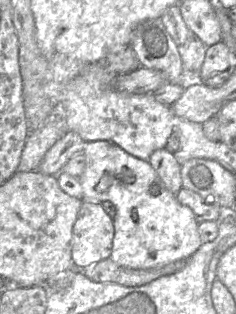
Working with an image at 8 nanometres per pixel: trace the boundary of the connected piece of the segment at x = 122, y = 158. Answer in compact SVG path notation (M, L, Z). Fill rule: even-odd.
M94 141L94 142L84 142L84 147L82 152L84 153L86 165L84 172L78 177L80 184L82 186L83 190L83 197L82 202L93 202L93 203L102 203L104 201L109 201L112 204L114 204L116 208L116 215L113 219L114 222L114 238L113 238L113 244L112 244L112 252L110 255L110 259L118 264L119 266L131 268L131 269L138 269L138 270L147 270L147 269L153 269L165 266L167 264L179 261L179 260L187 260L189 259L196 251L197 249L202 245L202 241L200 239L199 233L198 233L198 223L195 219L194 213L192 210L180 204L177 199L176 195L172 192L168 191L167 189L164 189L161 187L158 175L156 171L152 168L148 160L141 160L138 159L127 152L125 152L120 147L116 146L115 144L108 142L108 141ZM152 185L159 185L160 186L160 192L158 195L153 195L150 192L150 188Z

